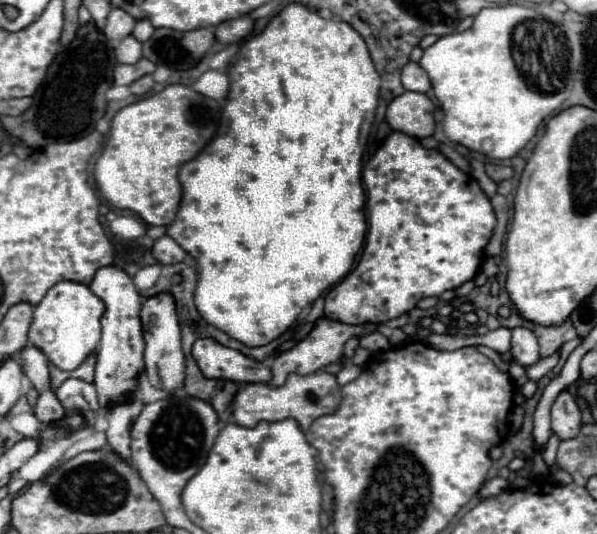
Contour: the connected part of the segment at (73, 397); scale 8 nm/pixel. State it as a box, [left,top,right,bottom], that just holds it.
[55,379,99,425]

